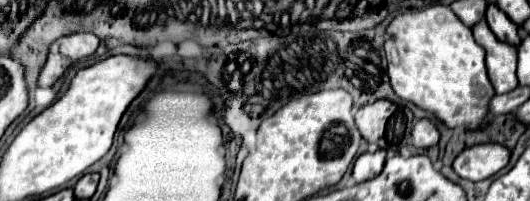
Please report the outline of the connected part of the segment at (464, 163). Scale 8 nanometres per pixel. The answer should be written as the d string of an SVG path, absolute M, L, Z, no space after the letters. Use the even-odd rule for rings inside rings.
M475 144L471 148L465 148L453 162L453 170L471 182L479 182L485 178L491 178L499 170L503 170L509 162L509 148L501 144Z

